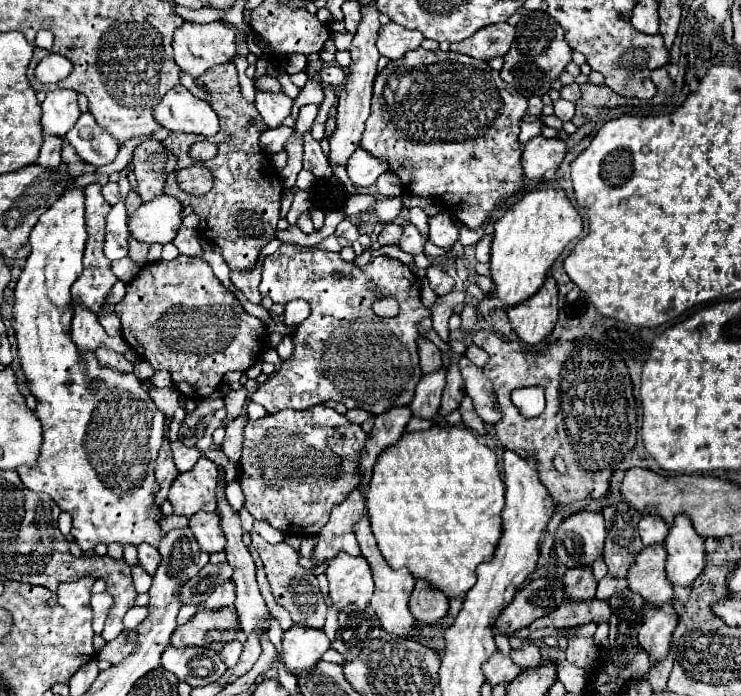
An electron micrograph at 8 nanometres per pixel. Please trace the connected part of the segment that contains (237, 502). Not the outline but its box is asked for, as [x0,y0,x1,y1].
[226,480,244,512]

